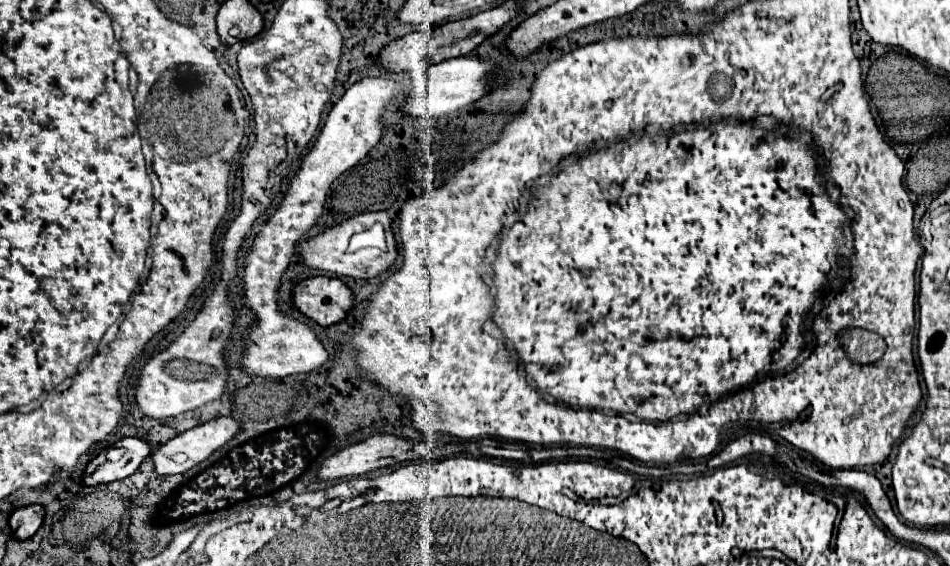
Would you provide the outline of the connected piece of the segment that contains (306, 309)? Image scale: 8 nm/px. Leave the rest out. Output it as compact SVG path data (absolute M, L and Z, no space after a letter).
M311 277L293 289L293 303L303 315L329 327L351 315L355 297L337 277Z

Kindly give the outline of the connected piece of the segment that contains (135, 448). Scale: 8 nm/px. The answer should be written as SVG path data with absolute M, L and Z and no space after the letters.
M125 437L101 451L83 471L83 485L99 485L133 475L151 455L153 445L139 437Z

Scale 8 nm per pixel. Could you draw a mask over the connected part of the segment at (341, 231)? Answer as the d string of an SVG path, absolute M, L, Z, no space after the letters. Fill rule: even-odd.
M377 211L377 213L361 213L361 215L355 215L323 233L319 233L315 239L299 245L299 253L303 255L305 263L313 269L323 269L323 271L329 271L329 273L337 273L337 275L349 275L349 277L355 277L355 279L371 279L371 277L377 277L381 273L385 273L397 259L397 247L395 247L395 237L393 237L393 231L391 231L391 217L387 211ZM381 221L385 225L385 231L389 233L389 251L379 251L379 249L361 249L361 251L355 251L355 253L349 253L347 251L347 245L349 245L349 239L359 233L359 231L365 231L369 229L373 223Z

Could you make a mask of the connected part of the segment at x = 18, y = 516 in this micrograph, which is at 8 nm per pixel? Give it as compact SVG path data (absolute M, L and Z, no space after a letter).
M27 505L19 507L9 517L9 527L15 539L29 539L43 523L45 509L41 505Z

